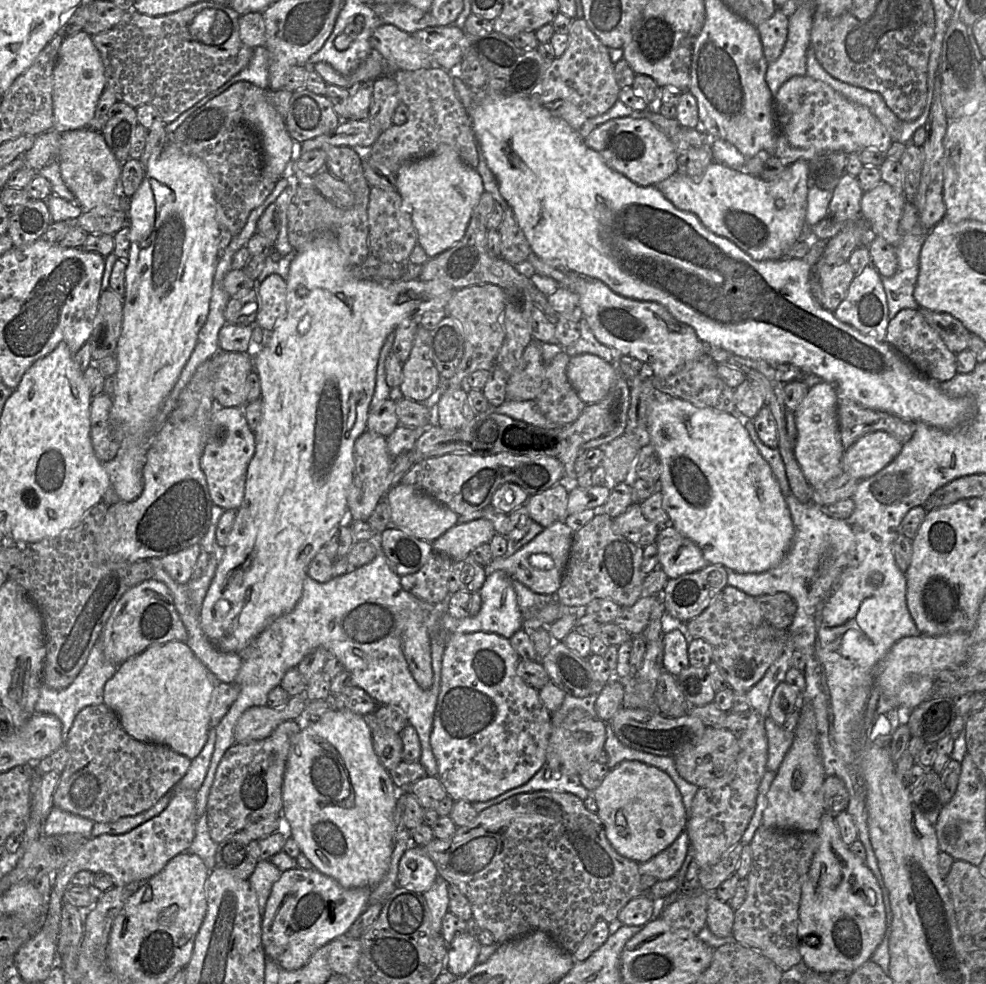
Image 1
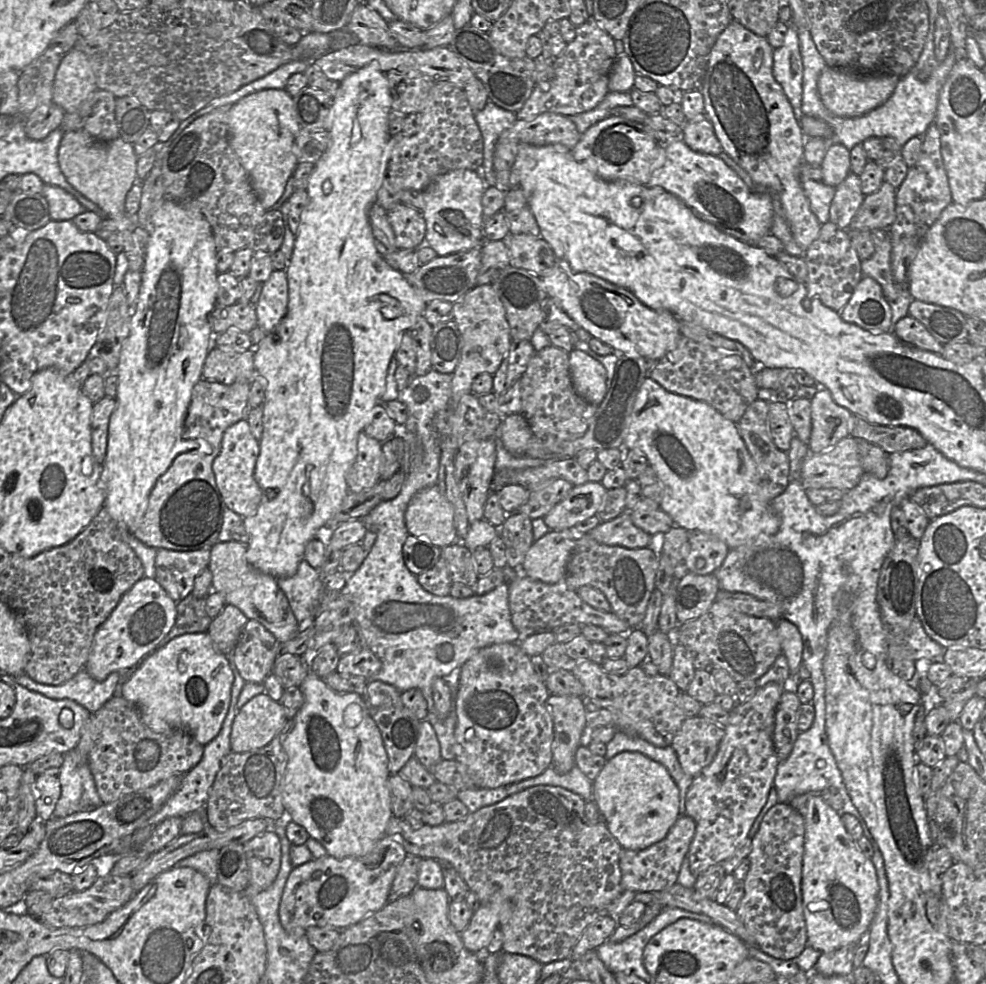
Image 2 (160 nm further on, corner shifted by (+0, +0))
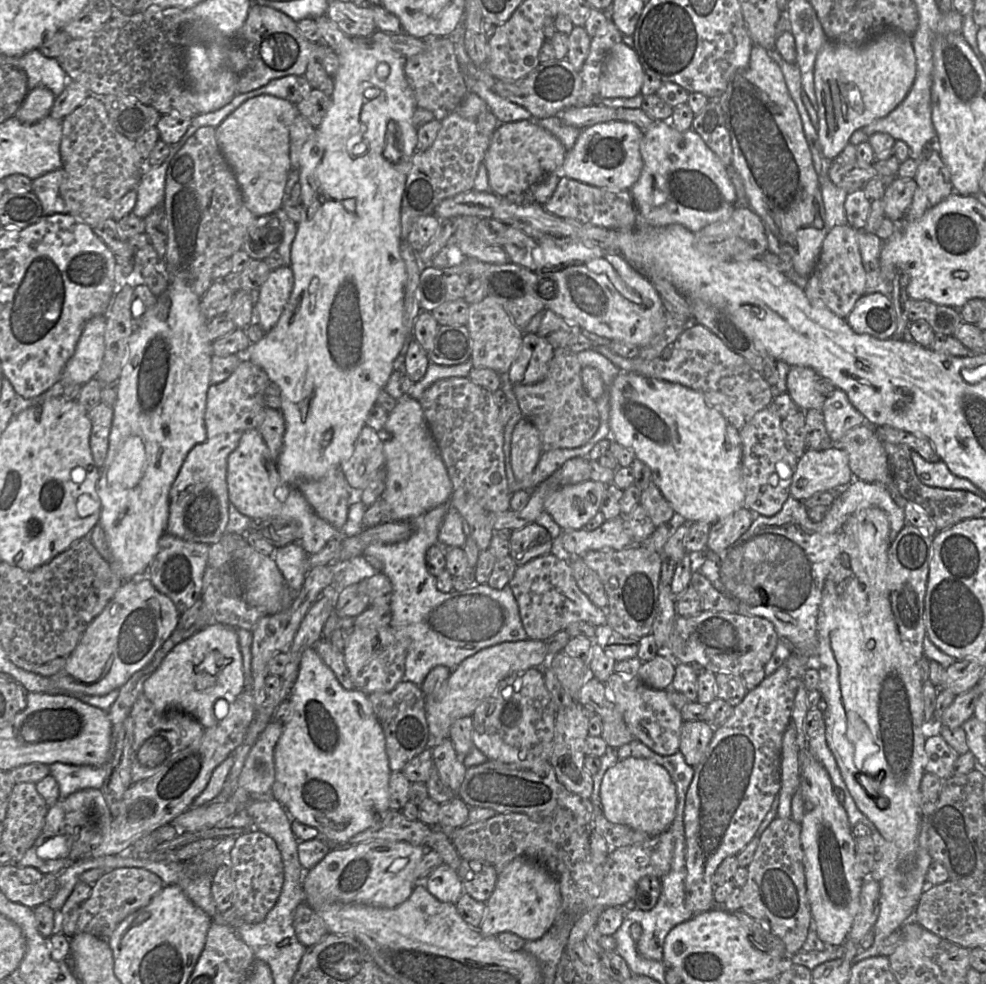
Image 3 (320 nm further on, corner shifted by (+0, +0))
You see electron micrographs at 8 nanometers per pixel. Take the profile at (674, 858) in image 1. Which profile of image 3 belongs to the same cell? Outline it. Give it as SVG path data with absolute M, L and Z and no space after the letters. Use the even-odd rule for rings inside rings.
M670 828L642 843L612 849L604 863L604 878L595 906L622 907L634 899L636 885L642 877L655 876L661 879L669 872L673 853L674 837Z

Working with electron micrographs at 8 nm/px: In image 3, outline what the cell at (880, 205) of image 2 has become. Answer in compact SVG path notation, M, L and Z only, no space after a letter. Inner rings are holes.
M894 178L886 185L882 200L885 217L898 223L909 209L917 184L914 178Z

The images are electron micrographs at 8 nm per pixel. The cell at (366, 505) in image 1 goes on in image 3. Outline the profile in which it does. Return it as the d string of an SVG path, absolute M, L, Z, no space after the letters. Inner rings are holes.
M364 426L355 442L351 457L341 463L340 469L349 486L359 492L369 483L373 475L384 467L382 436L368 426Z

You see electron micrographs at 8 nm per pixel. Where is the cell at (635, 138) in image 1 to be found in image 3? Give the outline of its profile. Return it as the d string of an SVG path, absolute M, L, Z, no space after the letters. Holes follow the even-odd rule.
M613 120L581 130L573 148L567 152L562 175L611 191L630 190L643 168L640 144L643 131L634 123Z

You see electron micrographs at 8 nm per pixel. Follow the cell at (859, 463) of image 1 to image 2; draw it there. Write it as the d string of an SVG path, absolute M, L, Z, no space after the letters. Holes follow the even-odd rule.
M848 436L826 451L809 452L801 471L804 490L833 488L847 492L856 487L865 473L857 441Z

